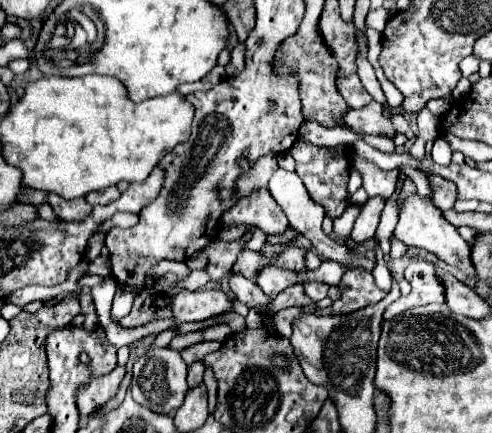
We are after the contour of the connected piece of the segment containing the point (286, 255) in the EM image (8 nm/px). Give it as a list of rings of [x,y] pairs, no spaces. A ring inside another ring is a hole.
[[[290,244],[276,260],[272,260],[272,264],[288,268],[288,270],[306,270],[304,268],[304,254],[306,254],[304,248],[296,248],[294,244]]]

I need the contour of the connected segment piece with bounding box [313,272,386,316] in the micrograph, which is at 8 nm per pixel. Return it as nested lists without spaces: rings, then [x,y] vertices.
[[[352,272],[344,274],[350,276],[350,280],[340,280],[340,298],[332,302],[328,308],[316,309],[313,314],[317,316],[330,316],[330,314],[348,314],[352,310],[360,310],[368,304],[380,302],[386,292],[380,290],[374,282],[374,276],[368,272]]]

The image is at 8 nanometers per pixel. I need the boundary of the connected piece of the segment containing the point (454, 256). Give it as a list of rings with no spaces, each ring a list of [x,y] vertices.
[[[412,194],[406,200],[406,204],[404,204],[402,212],[400,212],[400,220],[396,224],[396,230],[394,230],[394,238],[404,242],[406,246],[424,248],[424,250],[436,254],[446,264],[458,266],[466,274],[466,278],[476,280],[476,270],[474,270],[474,266],[470,262],[470,246],[468,246],[468,242],[458,234],[458,230],[450,222],[446,222],[442,218],[442,212],[432,202],[428,202],[426,198],[422,200],[418,194]]]

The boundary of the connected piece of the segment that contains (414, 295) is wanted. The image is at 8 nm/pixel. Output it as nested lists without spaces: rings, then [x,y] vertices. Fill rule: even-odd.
[[[410,262],[404,270],[404,278],[412,284],[412,290],[408,296],[398,298],[384,310],[384,320],[396,316],[398,312],[404,312],[414,306],[424,306],[430,302],[444,302],[444,288],[440,288],[440,282],[436,280],[436,268],[430,262]]]

